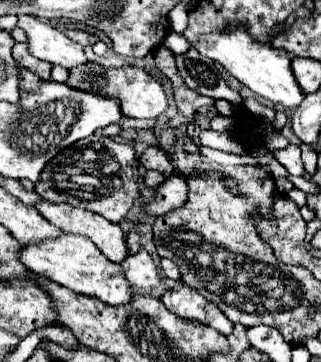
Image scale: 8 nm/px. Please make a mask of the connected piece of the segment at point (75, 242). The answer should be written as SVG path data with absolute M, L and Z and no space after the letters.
M62 234L56 240L44 240L36 246L26 246L22 248L20 260L28 270L54 280L56 284L66 286L76 294L98 298L108 306L124 306L134 298L132 286L130 282L126 282L126 274L122 274L122 266L106 260L104 254L84 236Z

